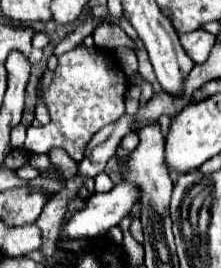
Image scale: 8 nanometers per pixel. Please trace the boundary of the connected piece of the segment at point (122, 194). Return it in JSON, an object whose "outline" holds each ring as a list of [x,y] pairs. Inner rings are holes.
{"outline":[[[120,182],[106,194],[94,194],[86,200],[84,208],[62,226],[60,234],[68,240],[96,240],[106,236],[112,226],[130,214],[138,202],[138,190],[130,182]]]}

